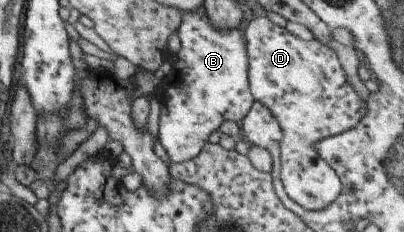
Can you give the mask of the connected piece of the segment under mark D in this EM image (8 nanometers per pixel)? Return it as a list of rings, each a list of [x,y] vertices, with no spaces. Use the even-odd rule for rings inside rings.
[[[267,16],[258,17],[249,23],[245,30],[245,39],[247,44],[248,58],[250,59],[248,78],[251,93],[253,94],[255,101],[262,103],[265,105],[265,107],[267,107],[267,109],[269,109],[269,111],[273,114],[273,117],[275,117],[275,119],[277,119],[279,122],[279,125],[282,129],[283,137],[282,143],[280,145],[280,164],[282,165],[282,170],[280,176],[282,177],[282,185],[284,186],[284,190],[287,192],[287,195],[289,195],[289,197],[293,199],[295,203],[298,203],[301,207],[311,211],[322,210],[324,207],[328,207],[328,205],[331,205],[334,201],[337,201],[337,198],[341,195],[342,192],[342,181],[340,180],[340,177],[337,175],[337,173],[335,173],[335,170],[333,170],[332,167],[322,159],[322,157],[314,150],[312,145],[315,142],[325,139],[326,137],[340,134],[341,132],[350,130],[352,127],[355,127],[368,112],[367,99],[364,100],[358,94],[358,91],[349,83],[347,74],[344,72],[343,66],[339,61],[336,51],[333,50],[329,45],[320,42],[318,39],[314,38],[313,40],[306,42],[297,36],[293,36],[293,34],[291,34],[284,27],[274,24],[271,22],[271,20],[269,20],[269,18],[267,18]]]

